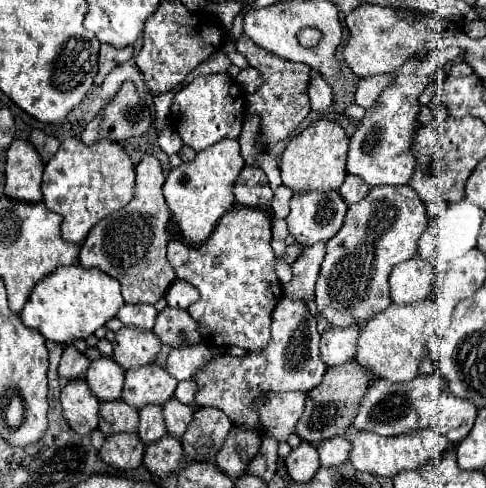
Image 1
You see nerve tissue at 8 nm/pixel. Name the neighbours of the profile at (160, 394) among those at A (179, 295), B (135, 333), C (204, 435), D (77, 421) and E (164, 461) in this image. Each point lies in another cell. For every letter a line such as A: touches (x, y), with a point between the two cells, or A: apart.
A: apart
B: touches (139, 365)
C: apart
D: apart
E: apart

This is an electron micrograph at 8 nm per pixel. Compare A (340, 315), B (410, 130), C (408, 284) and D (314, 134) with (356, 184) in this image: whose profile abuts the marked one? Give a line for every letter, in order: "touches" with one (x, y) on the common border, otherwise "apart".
A: touches (360, 199)
B: touches (360, 177)
C: apart
D: touches (343, 181)

